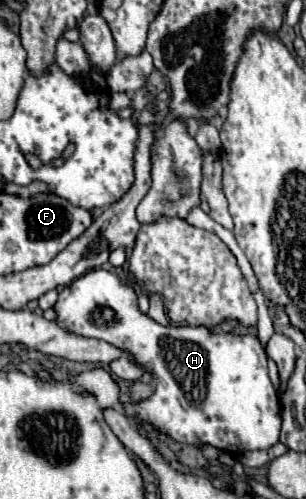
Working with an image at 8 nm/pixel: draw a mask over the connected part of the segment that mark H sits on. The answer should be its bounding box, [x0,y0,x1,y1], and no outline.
[54,270,280,456]

